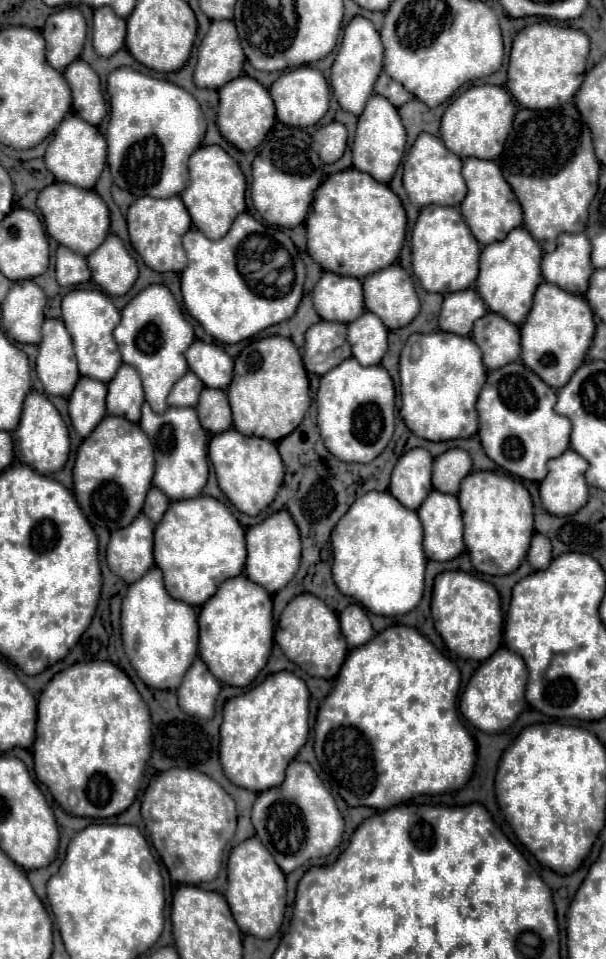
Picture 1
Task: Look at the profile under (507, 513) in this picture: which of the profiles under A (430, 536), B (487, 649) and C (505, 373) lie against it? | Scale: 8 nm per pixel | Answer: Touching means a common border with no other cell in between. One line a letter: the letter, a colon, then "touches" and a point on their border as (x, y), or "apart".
A: touches (462, 521)
B: touches (479, 574)
C: touches (509, 474)

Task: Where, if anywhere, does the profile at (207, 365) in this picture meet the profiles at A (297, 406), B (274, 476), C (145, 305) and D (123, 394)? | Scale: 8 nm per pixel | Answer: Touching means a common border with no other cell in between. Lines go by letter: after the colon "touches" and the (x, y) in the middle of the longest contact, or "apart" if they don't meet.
A: touches (232, 376)
B: apart
C: touches (185, 354)
D: apart

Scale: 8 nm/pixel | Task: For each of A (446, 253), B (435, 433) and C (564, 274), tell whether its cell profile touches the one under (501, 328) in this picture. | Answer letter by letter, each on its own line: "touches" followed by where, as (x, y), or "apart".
A: apart
B: touches (480, 351)
C: apart

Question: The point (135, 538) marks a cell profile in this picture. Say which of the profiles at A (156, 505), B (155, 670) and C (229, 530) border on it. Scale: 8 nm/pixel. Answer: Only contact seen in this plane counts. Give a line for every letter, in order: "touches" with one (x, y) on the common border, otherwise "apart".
A: touches (148, 518)
B: touches (141, 577)
C: touches (153, 545)

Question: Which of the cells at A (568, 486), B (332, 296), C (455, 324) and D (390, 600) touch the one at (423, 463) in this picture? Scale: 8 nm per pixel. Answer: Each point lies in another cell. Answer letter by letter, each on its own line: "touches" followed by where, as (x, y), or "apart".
A: apart
B: apart
C: apart
D: touches (400, 502)

